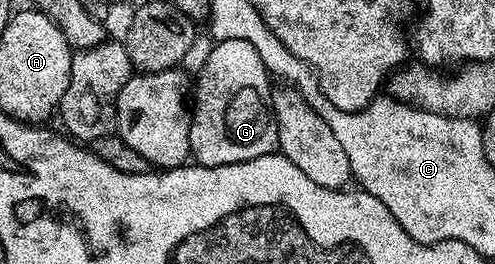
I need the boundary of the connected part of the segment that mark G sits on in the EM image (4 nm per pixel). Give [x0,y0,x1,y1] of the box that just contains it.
[190,38,278,168]

